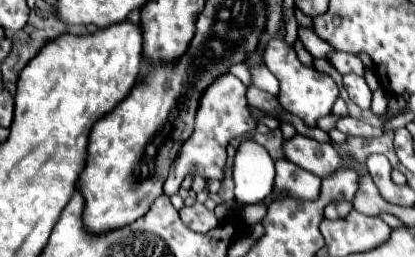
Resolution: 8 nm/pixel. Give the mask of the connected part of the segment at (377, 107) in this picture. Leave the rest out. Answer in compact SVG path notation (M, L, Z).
M376 90L374 92L374 98L372 98L372 112L376 112L376 114L380 114L380 112L384 112L386 108L388 108L388 100L390 100L390 96L384 92L384 90Z

